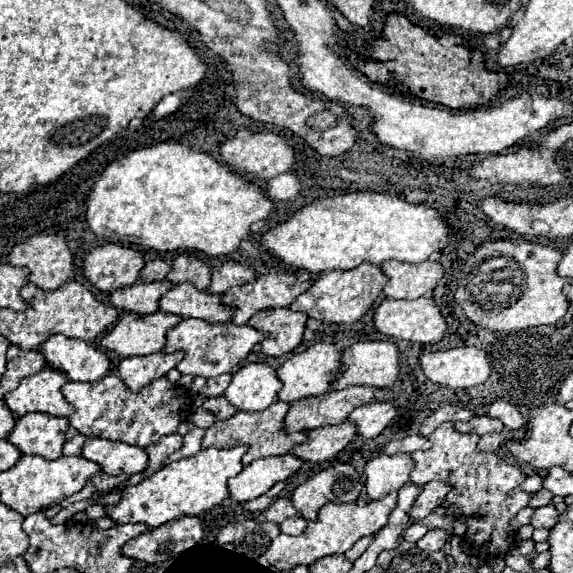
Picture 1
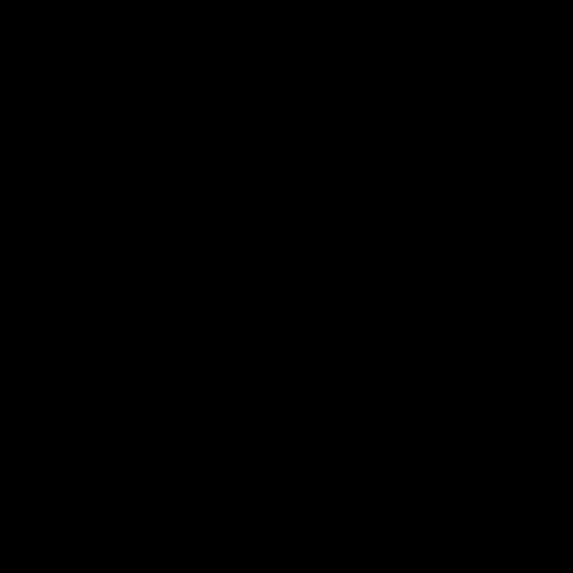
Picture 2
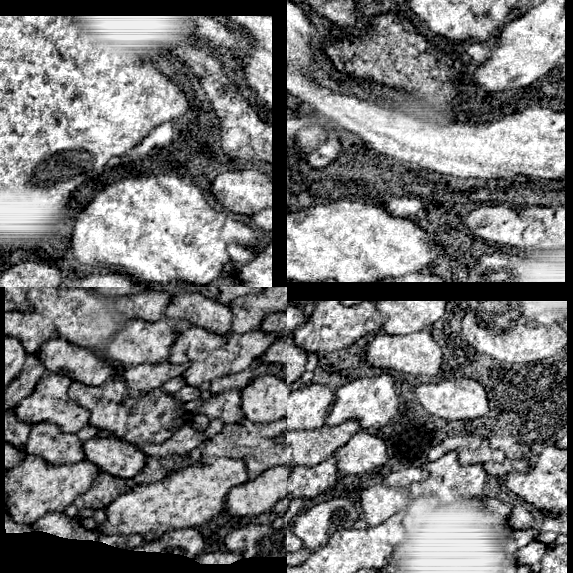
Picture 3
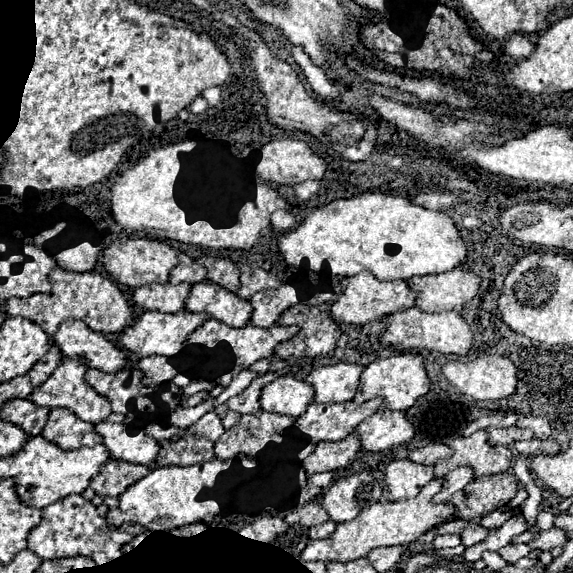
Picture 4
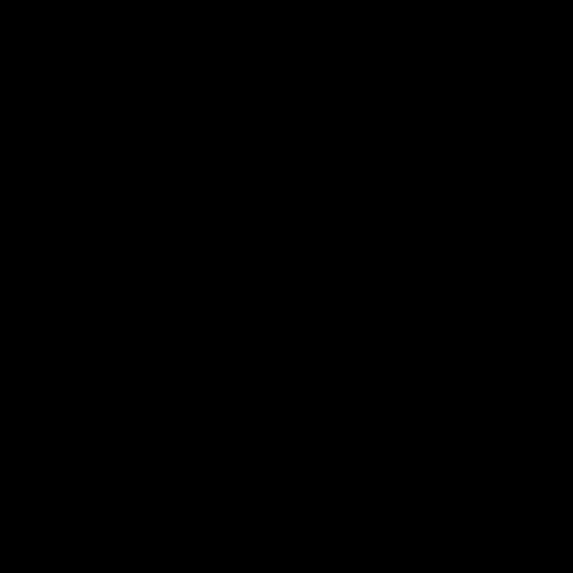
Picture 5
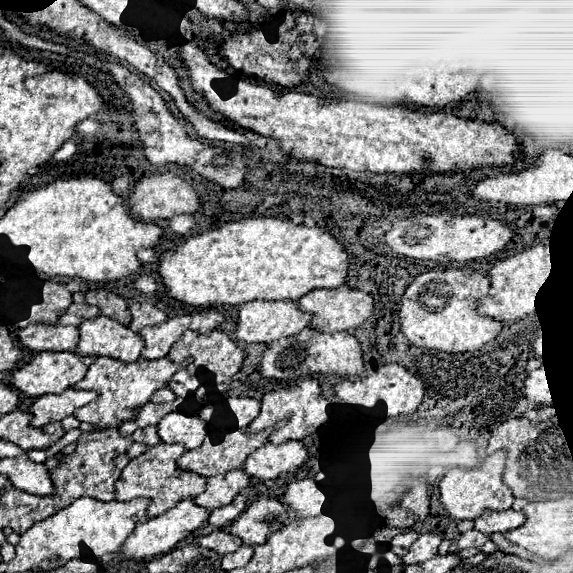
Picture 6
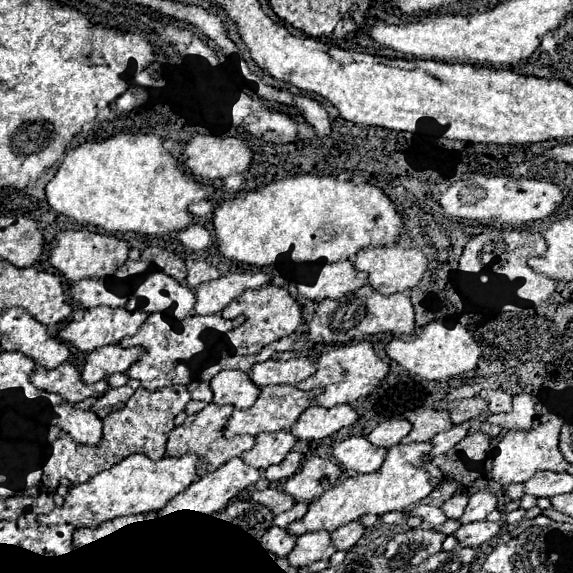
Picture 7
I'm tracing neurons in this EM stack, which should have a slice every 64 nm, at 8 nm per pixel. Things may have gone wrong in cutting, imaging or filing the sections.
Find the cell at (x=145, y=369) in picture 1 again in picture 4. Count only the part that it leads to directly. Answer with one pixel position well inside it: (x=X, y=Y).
(x=157, y=369)

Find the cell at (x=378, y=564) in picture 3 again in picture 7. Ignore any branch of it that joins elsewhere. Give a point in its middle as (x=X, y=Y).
(x=407, y=477)

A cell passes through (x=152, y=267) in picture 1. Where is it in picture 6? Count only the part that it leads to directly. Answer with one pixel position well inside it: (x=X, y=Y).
(x=78, y=312)

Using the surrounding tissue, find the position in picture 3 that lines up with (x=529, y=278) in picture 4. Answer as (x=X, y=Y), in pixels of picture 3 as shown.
(x=489, y=277)

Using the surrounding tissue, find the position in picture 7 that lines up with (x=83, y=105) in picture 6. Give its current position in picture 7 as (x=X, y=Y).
(x=147, y=59)

